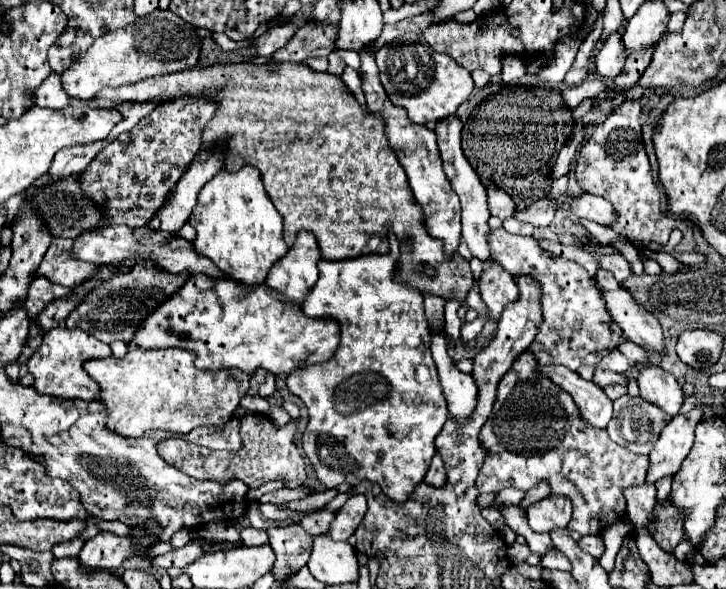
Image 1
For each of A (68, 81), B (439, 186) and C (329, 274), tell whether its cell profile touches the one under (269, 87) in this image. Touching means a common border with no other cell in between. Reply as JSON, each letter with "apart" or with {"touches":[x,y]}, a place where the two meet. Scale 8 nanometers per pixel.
{"A":{"touches":[142,80]},"B":{"touches":[408,184]},"C":{"touches":[384,253]}}

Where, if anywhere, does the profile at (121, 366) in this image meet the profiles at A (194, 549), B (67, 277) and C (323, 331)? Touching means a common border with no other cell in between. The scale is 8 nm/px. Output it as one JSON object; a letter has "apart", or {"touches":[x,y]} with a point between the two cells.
{"A":"apart","B":"apart","C":{"touches":[194,358]}}

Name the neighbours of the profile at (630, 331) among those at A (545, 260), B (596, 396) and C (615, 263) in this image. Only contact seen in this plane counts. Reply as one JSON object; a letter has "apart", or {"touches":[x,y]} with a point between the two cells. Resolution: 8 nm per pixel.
{"A":{"touches":[601,300]},"B":"apart","C":{"touches":[613,274]}}

